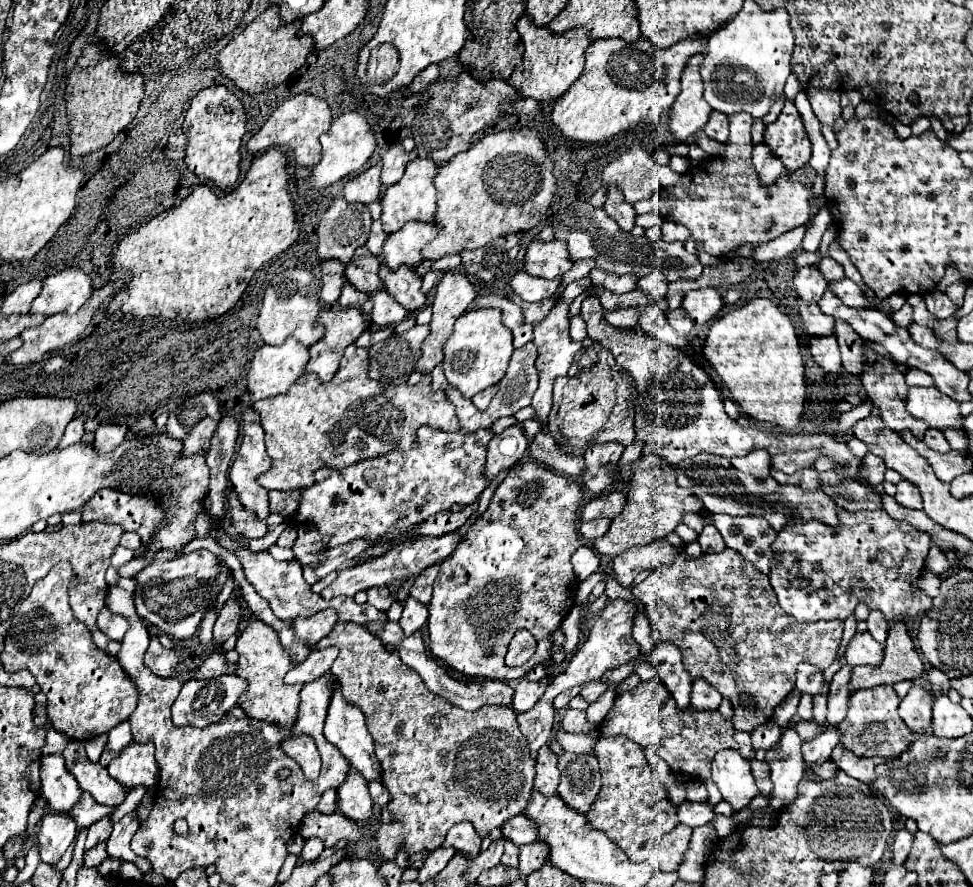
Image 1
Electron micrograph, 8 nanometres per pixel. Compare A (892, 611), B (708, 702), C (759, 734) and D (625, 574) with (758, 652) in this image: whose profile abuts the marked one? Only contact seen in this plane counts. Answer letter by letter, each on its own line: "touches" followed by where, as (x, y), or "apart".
A: touches (794, 617)
B: touches (710, 685)
C: touches (760, 724)
D: touches (668, 564)

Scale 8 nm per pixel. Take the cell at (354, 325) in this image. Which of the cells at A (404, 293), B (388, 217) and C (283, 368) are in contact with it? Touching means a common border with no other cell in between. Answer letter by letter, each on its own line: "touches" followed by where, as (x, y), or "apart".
A: apart
B: apart
C: touches (308, 360)

